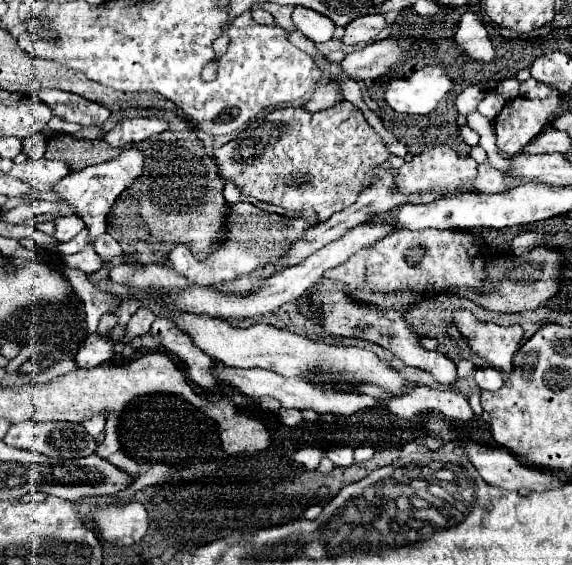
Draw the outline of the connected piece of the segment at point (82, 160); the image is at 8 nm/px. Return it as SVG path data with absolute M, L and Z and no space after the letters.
M59 134L47 140L45 158L61 160L71 166L71 171L79 171L112 160L118 154L120 149L111 148L103 140L77 140L71 134Z

